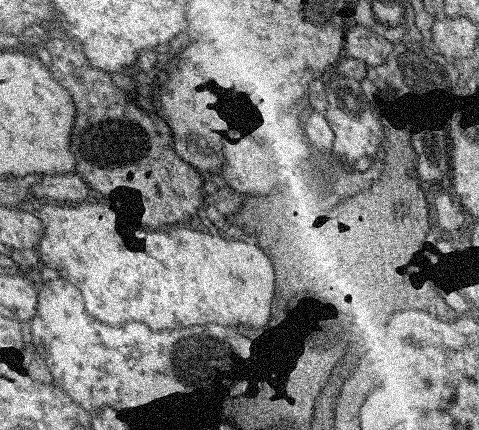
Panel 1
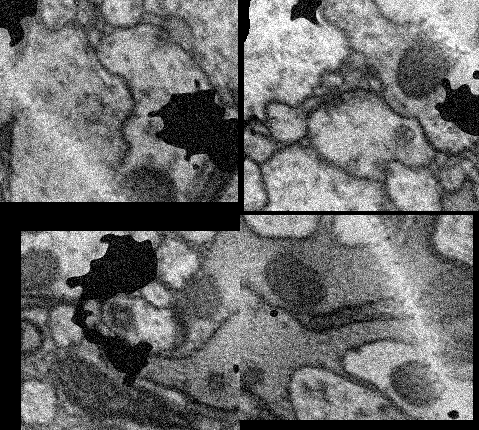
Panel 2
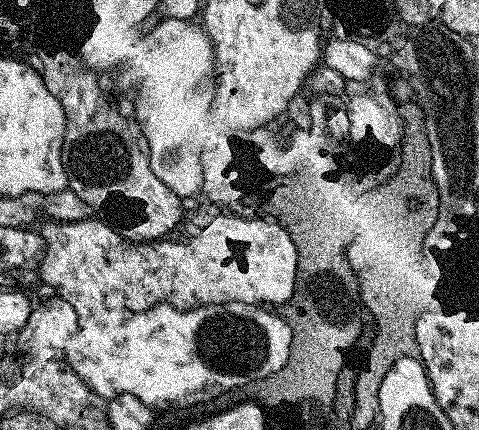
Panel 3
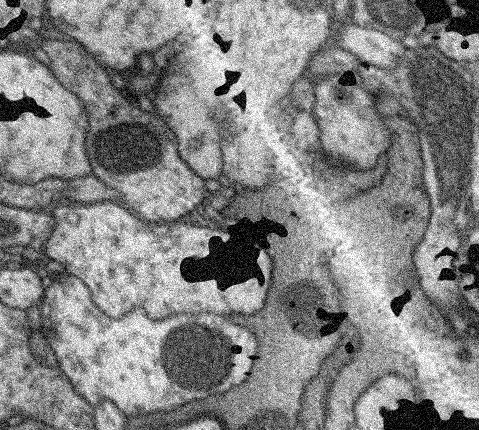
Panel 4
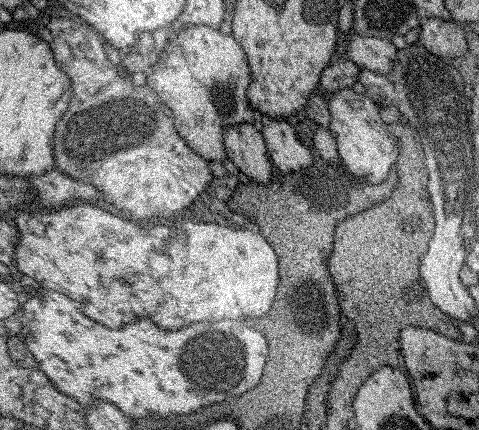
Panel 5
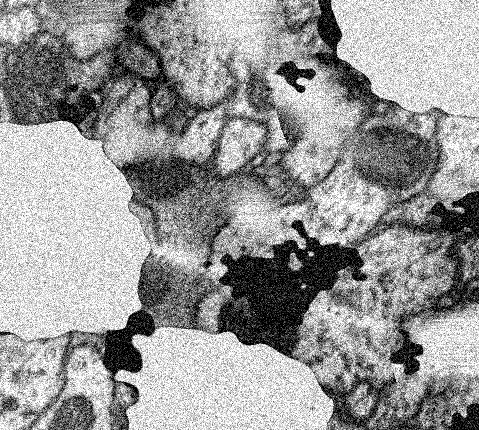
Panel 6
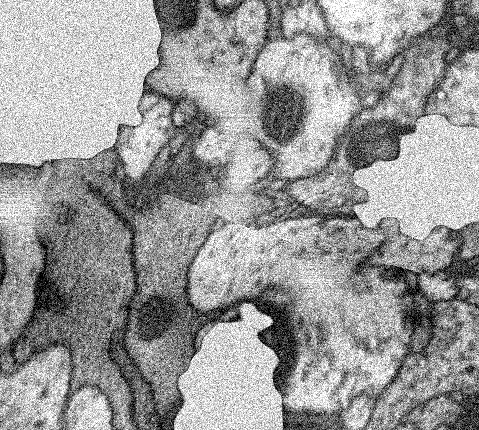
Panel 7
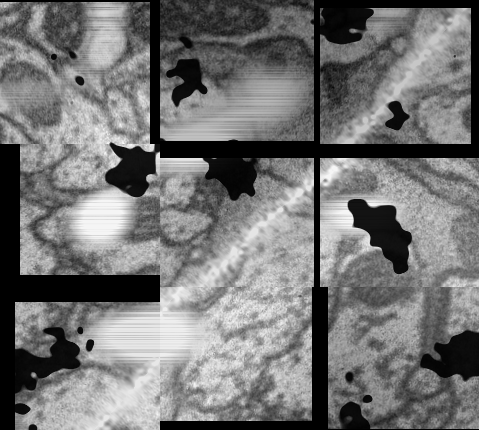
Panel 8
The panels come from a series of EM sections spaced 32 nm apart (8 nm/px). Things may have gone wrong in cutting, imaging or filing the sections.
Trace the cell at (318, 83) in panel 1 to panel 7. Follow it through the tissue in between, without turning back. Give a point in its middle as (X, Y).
(185, 111)

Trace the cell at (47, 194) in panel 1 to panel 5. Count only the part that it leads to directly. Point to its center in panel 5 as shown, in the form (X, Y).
(54, 190)

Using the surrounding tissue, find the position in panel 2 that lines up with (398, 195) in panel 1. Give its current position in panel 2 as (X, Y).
(203, 377)

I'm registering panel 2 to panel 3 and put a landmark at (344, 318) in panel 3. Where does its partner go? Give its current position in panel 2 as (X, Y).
(312, 297)

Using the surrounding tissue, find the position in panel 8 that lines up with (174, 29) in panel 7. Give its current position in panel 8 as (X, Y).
(62, 102)

